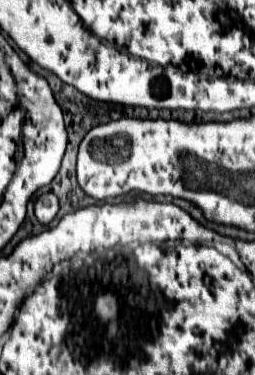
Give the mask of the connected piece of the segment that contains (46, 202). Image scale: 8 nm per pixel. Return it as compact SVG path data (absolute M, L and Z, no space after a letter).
M47 192L47 194L41 194L35 202L35 216L41 224L49 224L59 212L59 200L53 192Z

